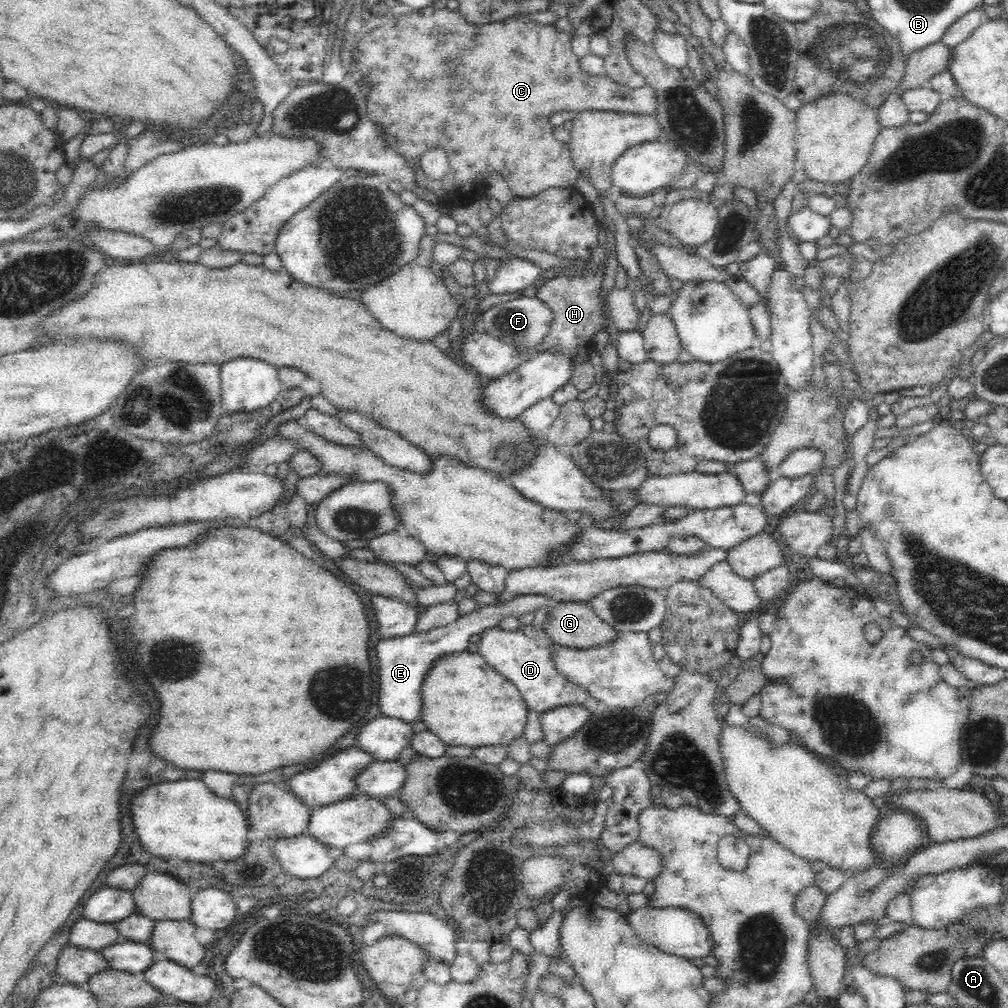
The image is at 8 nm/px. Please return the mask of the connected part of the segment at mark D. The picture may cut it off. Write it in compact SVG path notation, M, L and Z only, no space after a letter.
M500 626L484 630L474 639L477 645L477 653L496 673L506 678L523 696L525 704L542 715L548 710L558 706L579 705L588 698L588 693L580 686L573 686L557 674L553 664L551 664L551 647L557 645L552 643L552 639L546 635L542 628L520 628L517 631L507 631Z

